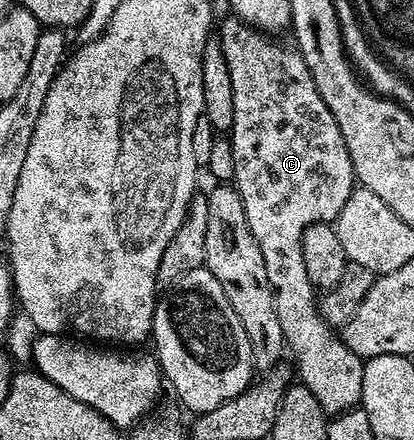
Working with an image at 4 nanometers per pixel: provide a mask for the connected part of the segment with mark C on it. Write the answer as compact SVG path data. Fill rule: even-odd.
M236 17L220 20L219 42L223 57L227 57L227 69L231 72L231 89L235 92L235 113L231 140L234 151L235 190L243 201L247 213L247 225L263 253L263 265L267 265L267 281L275 297L275 309L279 313L279 325L283 325L283 337L288 350L297 358L297 371L301 374L300 386L311 389L326 416L341 415L354 410L360 404L363 393L363 371L366 360L360 359L341 340L340 334L323 318L319 310L319 295L307 277L307 265L303 265L303 233L316 223L332 224L339 217L347 197L351 197L355 178L351 155L344 144L343 135L335 117L319 95L311 73L296 46L280 43L280 38L259 31L250 23Z

